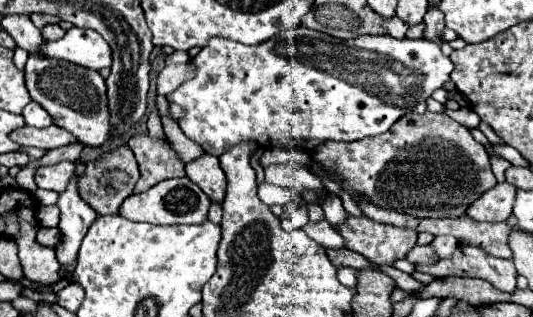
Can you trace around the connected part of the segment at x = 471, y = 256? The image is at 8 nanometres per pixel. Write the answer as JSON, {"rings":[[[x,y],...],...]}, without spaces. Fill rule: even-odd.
{"rings":[[[460,244],[452,258],[440,260],[434,266],[418,266],[420,272],[428,272],[434,276],[476,276],[492,282],[496,288],[504,292],[512,292],[516,288],[516,268],[512,260],[492,258],[492,254],[484,254],[478,246]]]}

